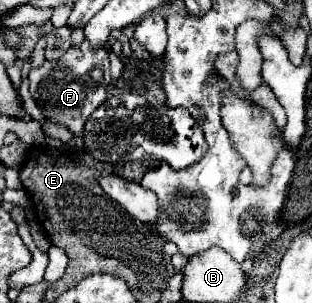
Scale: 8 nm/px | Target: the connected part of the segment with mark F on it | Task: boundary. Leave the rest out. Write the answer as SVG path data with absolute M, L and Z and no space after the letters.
M89 43L71 45L57 61L45 61L41 67L29 71L31 97L43 115L51 121L63 123L71 133L81 135L89 115L107 99L107 85L111 83L107 49L93 51Z

